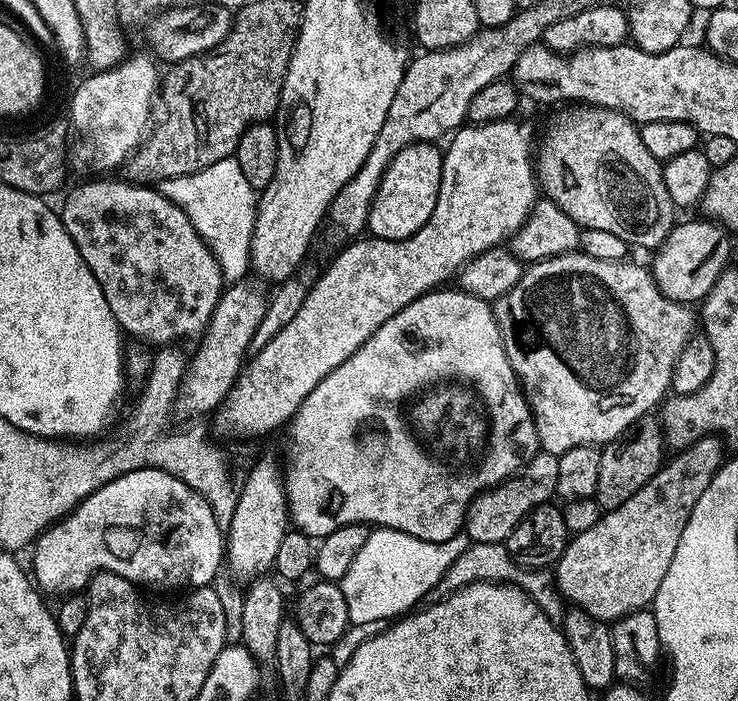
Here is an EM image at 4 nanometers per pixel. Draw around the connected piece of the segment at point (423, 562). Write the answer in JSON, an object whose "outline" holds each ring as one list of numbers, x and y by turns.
{"outline":[[393,528,369,531,366,546,358,550,354,562,350,562,350,570,346,570,343,580,338,584,344,595,343,611,348,613,353,625,376,624,379,620,392,622,411,613,421,603,419,600,435,589,442,574,450,570,454,560,468,549,469,543,464,534,446,538,446,542,439,544,414,538]]}

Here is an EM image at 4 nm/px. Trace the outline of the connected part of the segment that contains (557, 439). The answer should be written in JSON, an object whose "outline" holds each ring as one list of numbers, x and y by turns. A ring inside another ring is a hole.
{"outline":[[577,250,567,252,564,256,555,256,549,260,538,260,529,263,523,269,518,282,514,284,514,290,510,290,505,296,499,296,494,302,496,313,496,325,500,331,500,337,506,350,506,358,514,370,520,387,524,389,524,396,528,400,528,408,532,411,532,421,536,427,536,439,543,451,561,456,575,448,587,448,589,446,603,446,620,439,636,421,653,411,652,407,659,405,669,395,672,387,672,375,688,341,694,335,692,329,692,311,687,304,680,304,672,300,660,291,656,280,647,267,633,262,598,262,598,258,585,256]]}

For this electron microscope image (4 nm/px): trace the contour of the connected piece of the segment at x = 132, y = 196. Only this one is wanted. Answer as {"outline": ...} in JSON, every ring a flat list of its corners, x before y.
{"outline":[[92,178,80,185,64,200,64,209,58,215,66,234,78,246,78,254,86,266,98,278,102,294,120,323,121,329,148,344,168,346,171,340,184,340,187,336,199,337,212,321,214,310,226,281,219,263,208,248,190,219,182,209,157,190,139,188,136,184,123,184,112,178]]}

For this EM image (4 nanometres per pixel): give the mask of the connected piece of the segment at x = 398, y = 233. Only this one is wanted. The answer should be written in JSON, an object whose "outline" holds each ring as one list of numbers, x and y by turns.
{"outline":[[432,142,411,144,398,154,394,154,388,168,382,174,382,182,372,199,370,214,368,215,367,231,378,240,408,240,425,222,434,214,434,202,438,202,438,190,442,182,442,166,444,165,444,152,436,149]]}

